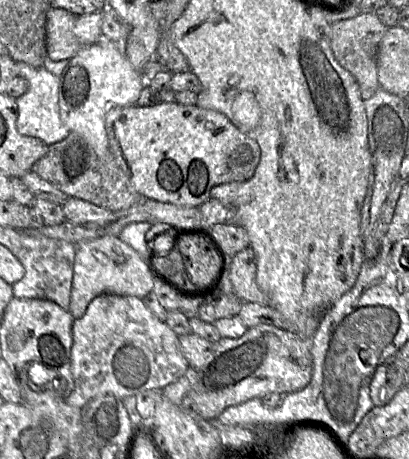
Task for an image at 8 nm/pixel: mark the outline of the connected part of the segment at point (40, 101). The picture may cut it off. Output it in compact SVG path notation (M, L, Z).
M17 62L17 73L29 83L26 93L16 99L18 105L16 127L18 132L22 135L41 139L49 146L60 142L70 133L60 118L60 76L52 74L45 67L32 67L24 62Z

